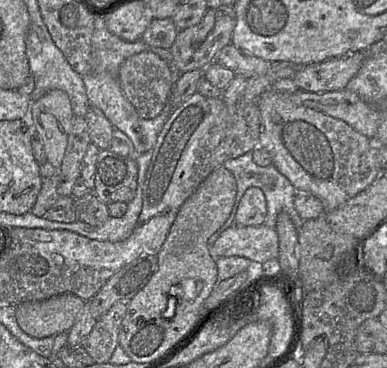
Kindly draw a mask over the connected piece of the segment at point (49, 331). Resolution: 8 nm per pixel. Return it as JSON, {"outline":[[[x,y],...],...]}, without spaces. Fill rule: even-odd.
{"outline":[[[60,294],[43,301],[26,301],[16,307],[20,328],[34,338],[68,333],[86,301],[74,294]]]}

